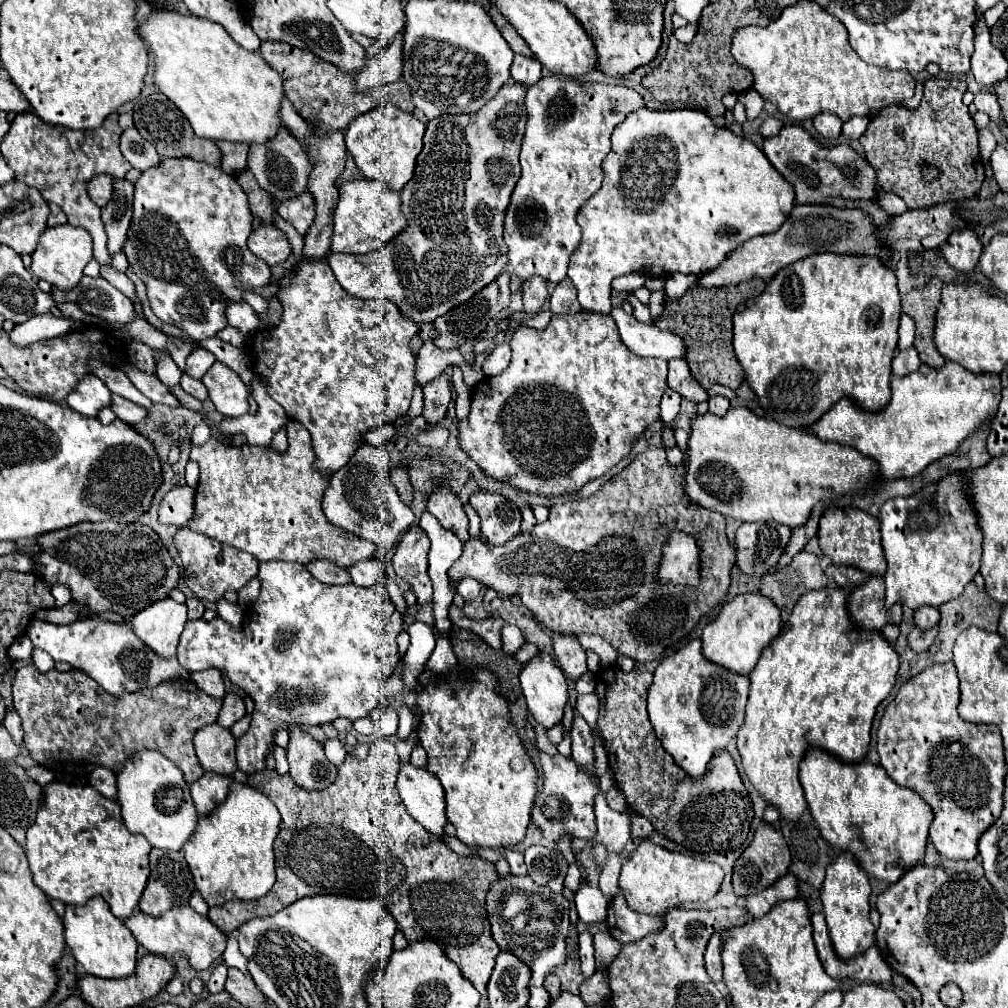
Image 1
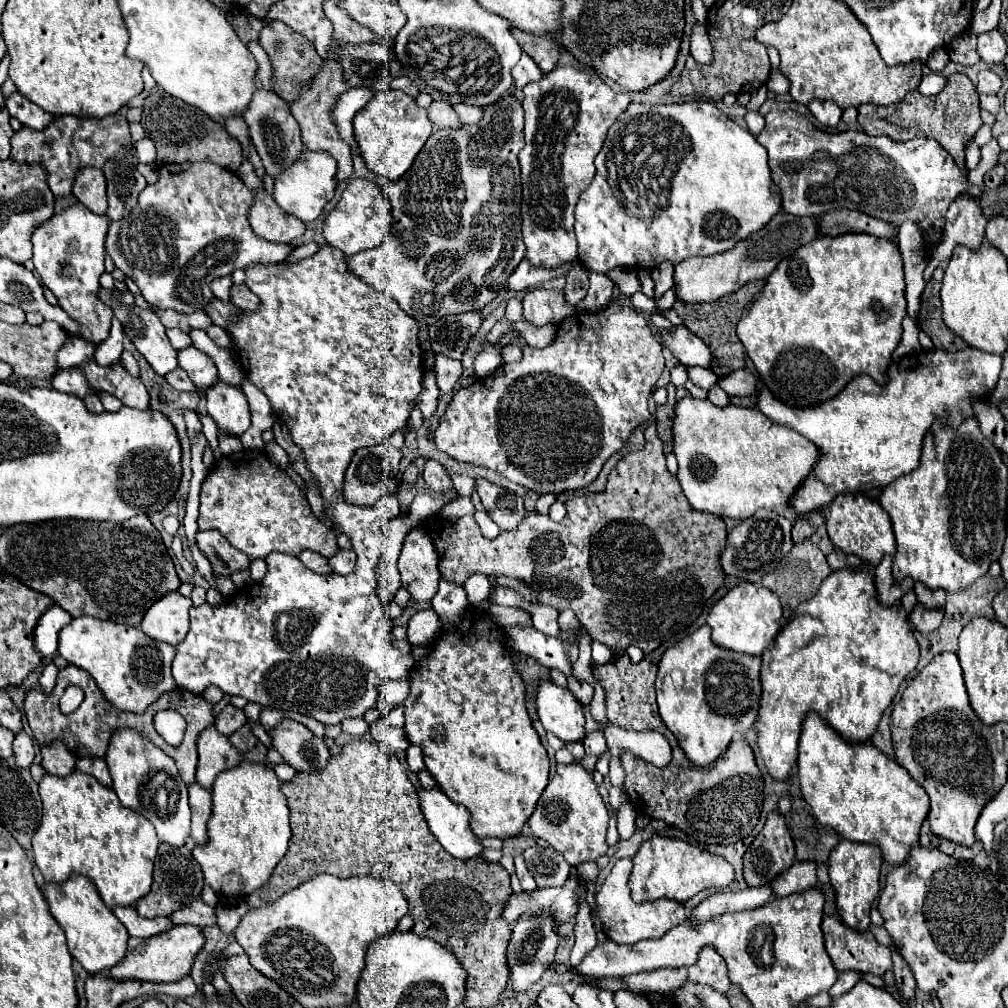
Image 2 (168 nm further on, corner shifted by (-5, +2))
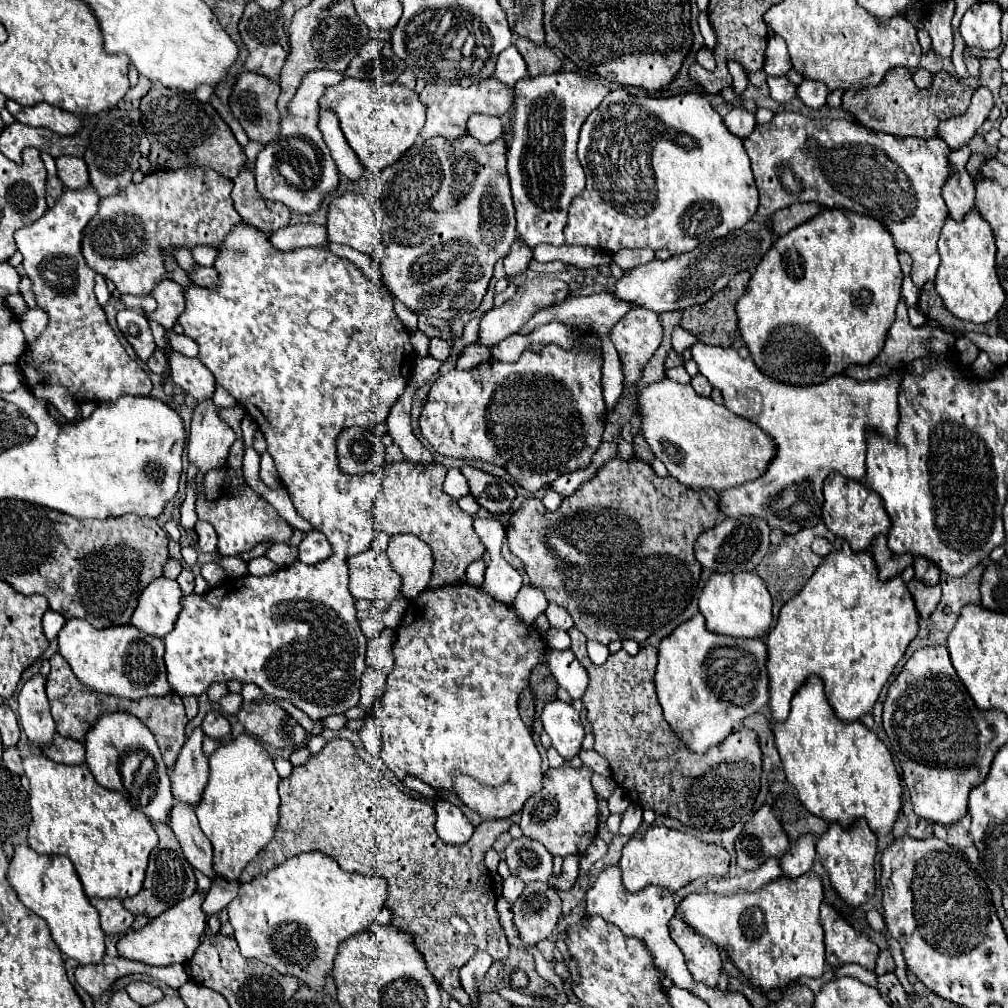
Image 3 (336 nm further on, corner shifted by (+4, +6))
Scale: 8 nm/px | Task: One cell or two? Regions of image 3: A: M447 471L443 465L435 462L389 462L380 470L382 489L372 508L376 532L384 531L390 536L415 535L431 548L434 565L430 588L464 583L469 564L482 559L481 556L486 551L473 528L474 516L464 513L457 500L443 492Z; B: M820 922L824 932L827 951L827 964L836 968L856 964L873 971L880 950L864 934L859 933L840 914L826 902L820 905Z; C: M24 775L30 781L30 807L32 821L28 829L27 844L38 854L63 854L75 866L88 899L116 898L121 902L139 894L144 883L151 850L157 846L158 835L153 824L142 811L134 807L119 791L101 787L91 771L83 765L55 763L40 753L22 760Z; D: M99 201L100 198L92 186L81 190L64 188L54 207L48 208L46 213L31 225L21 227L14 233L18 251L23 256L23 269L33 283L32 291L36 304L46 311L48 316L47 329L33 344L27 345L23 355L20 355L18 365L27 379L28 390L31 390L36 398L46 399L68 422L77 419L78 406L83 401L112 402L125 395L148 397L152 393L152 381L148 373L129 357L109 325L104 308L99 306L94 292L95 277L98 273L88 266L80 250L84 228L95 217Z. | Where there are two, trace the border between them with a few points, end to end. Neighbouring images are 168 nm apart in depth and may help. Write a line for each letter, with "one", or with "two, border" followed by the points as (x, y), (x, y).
A: one
B: one
C: one
D: one

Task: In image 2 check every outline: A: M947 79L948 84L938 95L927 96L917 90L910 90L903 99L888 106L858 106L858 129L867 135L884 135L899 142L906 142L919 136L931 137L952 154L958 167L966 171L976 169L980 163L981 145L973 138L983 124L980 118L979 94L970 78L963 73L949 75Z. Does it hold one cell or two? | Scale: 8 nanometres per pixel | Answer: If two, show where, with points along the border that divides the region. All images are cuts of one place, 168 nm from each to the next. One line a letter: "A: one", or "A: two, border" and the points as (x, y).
A: two, border (972, 138), (963, 147), (964, 163), (967, 170)

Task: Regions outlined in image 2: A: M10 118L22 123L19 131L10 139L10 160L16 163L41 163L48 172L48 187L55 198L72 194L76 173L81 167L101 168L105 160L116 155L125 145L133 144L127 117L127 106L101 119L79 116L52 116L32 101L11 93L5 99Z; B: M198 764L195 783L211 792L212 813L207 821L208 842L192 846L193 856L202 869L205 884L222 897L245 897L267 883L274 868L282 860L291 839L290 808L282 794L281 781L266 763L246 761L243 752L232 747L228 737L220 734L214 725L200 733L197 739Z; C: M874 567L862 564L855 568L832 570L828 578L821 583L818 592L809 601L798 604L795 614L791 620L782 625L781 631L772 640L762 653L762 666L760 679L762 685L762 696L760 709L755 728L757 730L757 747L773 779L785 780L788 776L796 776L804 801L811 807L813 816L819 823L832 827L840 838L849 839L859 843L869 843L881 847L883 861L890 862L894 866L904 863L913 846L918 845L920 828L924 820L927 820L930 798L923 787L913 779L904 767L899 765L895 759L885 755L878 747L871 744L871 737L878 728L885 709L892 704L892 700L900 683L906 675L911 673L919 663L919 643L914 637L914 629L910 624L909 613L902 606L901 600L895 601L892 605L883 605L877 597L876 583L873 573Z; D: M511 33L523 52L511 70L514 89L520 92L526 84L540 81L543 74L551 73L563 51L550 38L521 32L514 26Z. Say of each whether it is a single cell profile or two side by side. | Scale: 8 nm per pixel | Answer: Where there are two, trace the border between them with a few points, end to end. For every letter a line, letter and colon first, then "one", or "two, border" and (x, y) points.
A: two, border (55, 117), (50, 124), (41, 129), (31, 128), (26, 125), (22, 126)
B: two, border (244, 760), (240, 760), (232, 768), (223, 770), (214, 779), (211, 791)
C: two, border (870, 740), (851, 742), (817, 712), (810, 711), (801, 722), (794, 774)
D: two, border (523, 53), (525, 52), (534, 61), (542, 74)

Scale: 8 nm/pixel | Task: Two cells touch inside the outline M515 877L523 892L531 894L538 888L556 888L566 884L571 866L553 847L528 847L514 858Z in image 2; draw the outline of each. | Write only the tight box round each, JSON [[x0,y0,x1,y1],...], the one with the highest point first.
[[522,847,571,888],[514,855,537,894]]

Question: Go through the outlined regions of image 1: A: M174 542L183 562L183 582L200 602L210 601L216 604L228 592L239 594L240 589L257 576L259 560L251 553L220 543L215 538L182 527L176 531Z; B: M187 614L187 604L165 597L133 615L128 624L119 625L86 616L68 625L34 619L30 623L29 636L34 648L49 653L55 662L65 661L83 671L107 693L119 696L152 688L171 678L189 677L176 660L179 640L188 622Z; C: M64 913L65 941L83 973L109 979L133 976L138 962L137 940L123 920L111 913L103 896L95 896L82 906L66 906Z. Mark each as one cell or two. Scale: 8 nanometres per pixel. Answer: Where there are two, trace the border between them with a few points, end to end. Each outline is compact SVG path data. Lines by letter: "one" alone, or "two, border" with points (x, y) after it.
A: one
B: two, border (129, 623), (134, 633), (156, 655), (162, 658), (175, 657)
C: one

